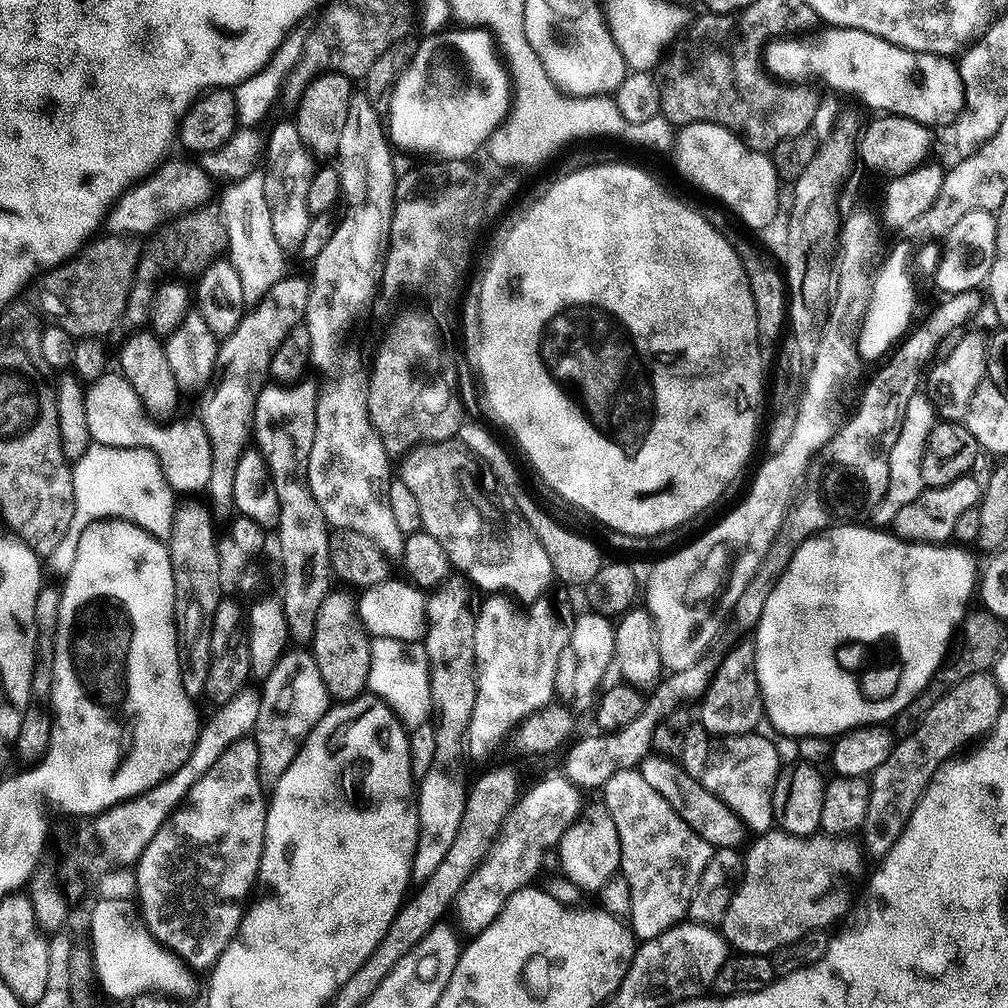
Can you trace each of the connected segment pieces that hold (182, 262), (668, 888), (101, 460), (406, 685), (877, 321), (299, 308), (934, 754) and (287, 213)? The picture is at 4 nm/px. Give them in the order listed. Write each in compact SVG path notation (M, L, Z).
M215 207L195 208L193 212L183 212L181 216L161 224L143 241L140 248L140 261L136 267L136 277L130 286L126 310L122 317L123 323L125 325L128 323L129 329L132 330L143 329L148 323L150 302L156 293L157 284L169 274L179 274L184 278L192 275L195 277L204 272L206 266L221 259L227 246L228 235L224 229L224 223L220 221L220 213Z
M627 768L614 773L604 784L602 795L602 807L614 822L620 843L619 875L623 876L630 890L630 914L627 917L630 931L640 942L658 938L658 934L670 930L685 919L690 898L698 886L698 878L702 878L702 870L706 870L706 862L712 857L714 849L701 836L694 834L686 822L682 822L670 802L666 802L666 798L662 798L646 783L646 778L642 778L639 770Z
M98 443L88 445L86 454L72 464L72 481L74 482L74 522L72 536L82 538L84 524L90 526L93 520L128 520L136 524L143 532L164 542L172 535L174 518L178 507L177 497L168 485L160 470L159 460L150 449L120 449Z
M375 637L370 654L370 674L367 691L376 696L411 730L429 723L433 715L432 695L430 694L430 670L428 651L423 643L402 642L398 638Z
M899 239L899 243L883 257L874 274L873 293L862 325L857 331L857 350L861 361L881 361L911 329L916 308L916 292L908 265L912 262L915 241Z
M285 275L274 286L270 286L270 290L257 304L251 305L245 311L242 322L238 322L234 331L219 341L216 349L216 366L219 369L218 379L215 381L216 389L205 398L204 405L198 413L200 424L205 428L206 436L210 440L210 458L212 459L206 494L212 498L212 504L216 508L231 509L233 507L234 469L238 466L238 458L249 445L250 437L254 432L254 406L258 402L258 394L265 384L269 383L270 358L274 358L274 350L282 346L282 338L286 338L290 330L294 330L304 322L306 304L311 290L311 283L307 279L304 281L300 276Z
M988 672L974 674L962 682L951 685L945 692L948 692L945 696L937 695L933 699L932 705L924 713L919 723L913 727L912 733L903 737L893 747L890 758L886 758L886 762L882 762L882 766L878 766L878 770L873 772L870 777L868 805L866 806L866 818L862 829L862 837L864 836L862 848L867 855L869 852L870 855L876 856L875 858L882 858L887 854L890 846L894 846L894 842L898 842L914 806L922 798L922 794L934 778L934 774L943 764L949 763L959 753L956 752L959 748L965 747L964 749L967 749L969 747L967 744L971 740L977 739L976 741L979 741L987 736L998 722L1000 711L1006 707L1005 693L1001 692L1000 687L996 685L995 675Z
M288 119L273 126L268 136L268 153L262 156L262 171L274 238L278 238L278 246L282 246L285 253L295 253L302 246L306 230L310 227L313 215L306 206L306 193L310 190L310 178L314 178L317 167L313 153L304 147L296 123Z

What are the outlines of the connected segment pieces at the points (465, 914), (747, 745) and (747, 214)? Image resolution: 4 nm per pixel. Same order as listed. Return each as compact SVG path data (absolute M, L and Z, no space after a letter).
M563 774L548 776L521 795L506 818L495 844L488 851L488 856L474 870L474 874L466 878L466 886L462 886L456 896L454 916L456 912L461 929L464 927L468 934L475 934L490 926L508 899L535 881L532 879L539 874L544 864L544 852L551 848L553 851L559 845L562 834L566 834L566 830L580 819L580 796L581 789L571 784Z
M759 732L719 737L711 743L707 766L706 787L734 810L749 829L765 832L773 827L773 790L782 765L771 737Z
M696 122L683 125L675 135L674 155L676 168L692 184L697 184L704 192L709 192L716 200L721 200L748 228L768 228L780 212L780 189L782 183L776 176L771 155L746 146L730 130L717 124Z

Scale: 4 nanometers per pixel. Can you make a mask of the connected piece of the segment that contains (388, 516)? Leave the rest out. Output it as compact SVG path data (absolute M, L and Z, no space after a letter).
M348 380L344 388L332 388L329 392L321 391L316 401L316 429L314 446L310 446L308 463L308 485L314 494L314 502L322 510L326 522L333 529L357 532L386 554L403 553L406 533L398 530L394 514L390 511L390 486L394 473L388 466L390 457L380 441L380 435L372 428L368 417L368 394L366 384L361 380Z

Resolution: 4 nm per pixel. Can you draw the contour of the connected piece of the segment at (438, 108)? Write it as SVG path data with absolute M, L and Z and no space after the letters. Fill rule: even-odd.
M467 26L457 27L457 32L443 30L437 34L427 35L421 39L416 46L416 53L394 86L392 95L388 97L388 106L386 109L386 135L397 149L404 152L421 152L424 158L439 158L440 160L468 160L476 151L483 149L488 140L494 134L496 128L504 123L508 117L508 111L512 106L512 81L508 74L508 69L498 51L498 45L495 36L487 28L469 28Z

